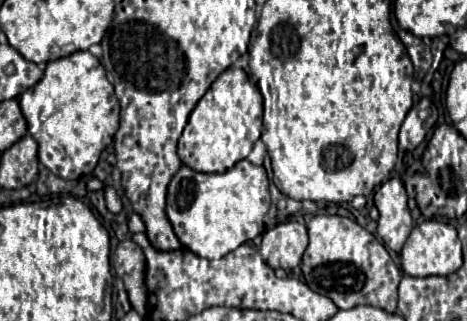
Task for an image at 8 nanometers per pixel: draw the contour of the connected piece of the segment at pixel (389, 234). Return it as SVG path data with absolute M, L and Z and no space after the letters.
M392 177L380 186L374 195L374 203L380 211L378 235L384 245L400 253L414 223L408 211L408 195L400 177Z

